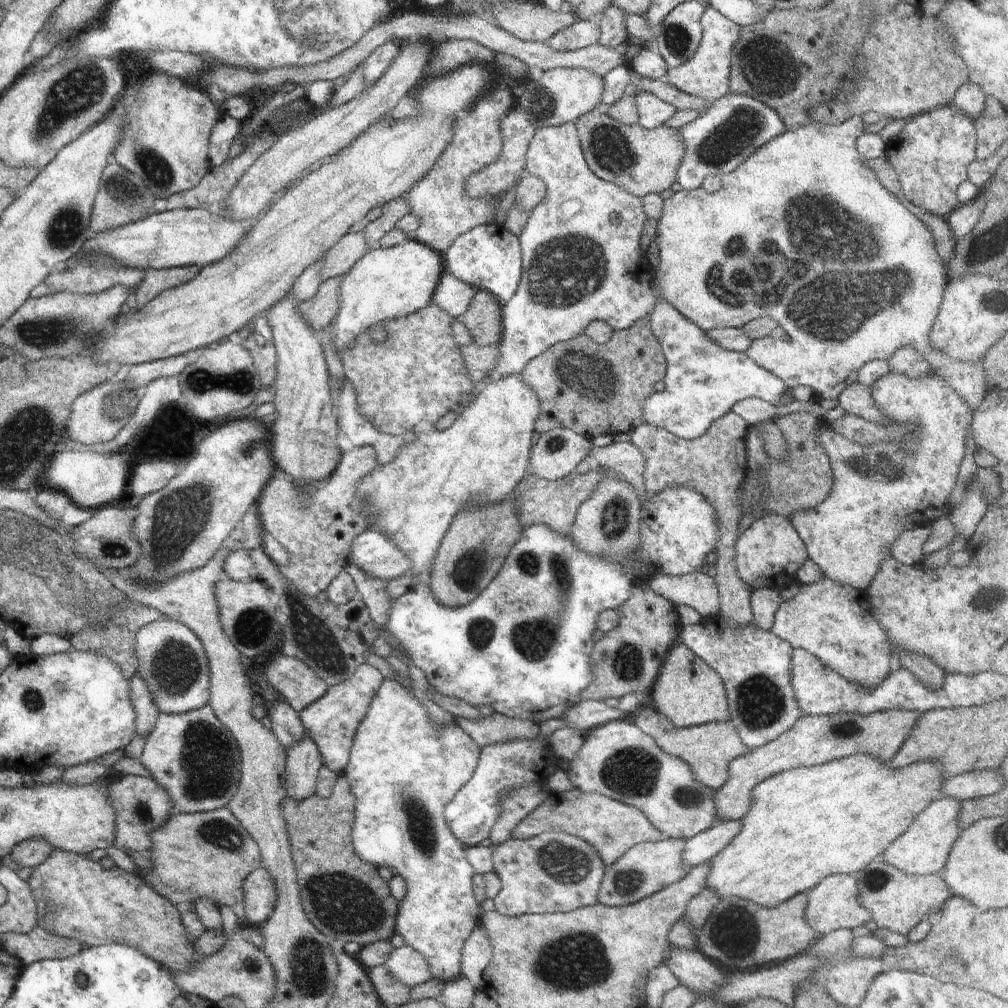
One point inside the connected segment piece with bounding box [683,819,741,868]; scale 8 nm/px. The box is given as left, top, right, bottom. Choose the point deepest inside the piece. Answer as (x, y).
(704, 846)

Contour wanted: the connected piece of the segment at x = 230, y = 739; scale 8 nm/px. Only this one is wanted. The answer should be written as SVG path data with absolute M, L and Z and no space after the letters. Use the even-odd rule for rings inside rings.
M210 703L185 713L159 713L155 727L147 736L143 753L137 759L170 795L173 812L207 813L226 807L238 792L241 781L241 750L239 744L220 719Z

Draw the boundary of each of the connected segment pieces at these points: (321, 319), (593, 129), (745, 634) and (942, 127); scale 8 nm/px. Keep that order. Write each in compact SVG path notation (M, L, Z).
M342 277L329 278L319 284L318 292L307 301L299 302L301 313L307 318L315 332L328 326L340 308L339 286Z
M595 110L577 118L574 126L585 161L598 178L640 198L676 187L677 170L685 155L679 129L662 126L648 130L639 124L628 126Z
M706 617L693 625L680 628L678 641L696 653L723 680L731 721L734 723L740 740L752 749L764 746L776 737L782 736L803 715L795 697L792 682L792 657L794 648L771 630L758 628L754 623L739 625L719 617Z
M952 102L909 116L906 126L898 136L885 142L886 158L898 175L905 197L912 204L945 218L961 205L957 188L967 180L969 164L977 159L976 143L975 124Z

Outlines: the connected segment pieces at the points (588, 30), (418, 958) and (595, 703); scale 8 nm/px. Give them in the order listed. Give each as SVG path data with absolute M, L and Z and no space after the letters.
M580 19L565 29L559 30L554 36L546 39L544 43L556 52L574 52L598 43L600 32L599 24Z
M411 946L396 947L385 964L388 970L409 988L433 978L426 959Z
M584 699L569 708L562 719L567 720L566 727L572 727L581 732L616 719L631 719L631 716L618 707L606 705L604 701Z

